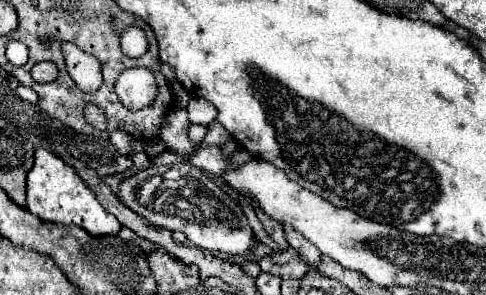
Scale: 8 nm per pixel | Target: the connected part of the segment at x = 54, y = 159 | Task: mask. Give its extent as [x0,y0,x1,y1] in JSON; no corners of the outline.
[27,148,121,236]

